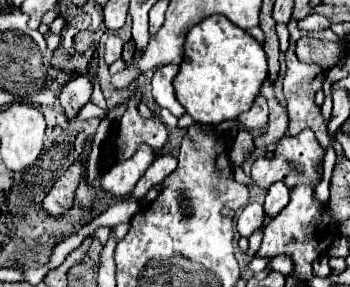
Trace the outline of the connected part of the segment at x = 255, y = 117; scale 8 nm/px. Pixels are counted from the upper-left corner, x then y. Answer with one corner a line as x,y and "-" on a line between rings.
258,95
250,107
250,111
238,117
240,125
246,129
262,129
268,123
268,103
262,95

